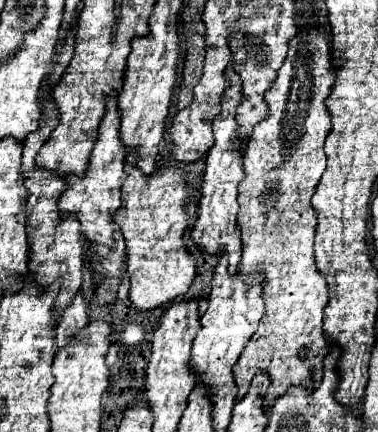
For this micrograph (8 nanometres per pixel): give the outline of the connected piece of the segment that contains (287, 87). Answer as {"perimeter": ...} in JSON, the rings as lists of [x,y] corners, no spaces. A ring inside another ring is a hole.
{"perimeter":[[[314,17],[314,21],[302,25],[302,27],[298,29],[298,33],[290,39],[290,43],[288,43],[288,57],[284,59],[284,65],[278,69],[276,81],[272,81],[270,89],[268,89],[266,95],[264,95],[264,101],[266,101],[266,105],[268,105],[268,117],[262,119],[262,121],[254,127],[254,131],[252,131],[252,135],[250,135],[250,141],[246,141],[246,149],[244,149],[244,171],[246,171],[246,177],[244,177],[244,181],[240,183],[240,189],[238,189],[238,191],[240,191],[240,195],[238,195],[240,211],[238,211],[236,223],[240,225],[240,231],[242,231],[242,261],[240,261],[240,267],[242,267],[244,273],[254,273],[254,275],[258,275],[258,277],[262,279],[262,291],[264,291],[266,311],[264,311],[264,317],[262,317],[262,321],[260,321],[256,333],[250,337],[248,345],[244,347],[240,359],[238,359],[236,365],[234,365],[234,379],[236,379],[236,385],[238,385],[238,387],[242,389],[242,393],[244,393],[244,389],[250,385],[250,381],[252,381],[252,377],[256,375],[258,369],[262,369],[264,373],[268,373],[268,375],[270,375],[270,387],[268,387],[268,393],[266,393],[266,399],[264,399],[264,401],[266,401],[264,405],[268,405],[268,409],[274,405],[276,397],[280,397],[282,393],[286,393],[286,389],[292,387],[292,385],[306,385],[308,389],[312,389],[312,387],[310,387],[310,381],[314,379],[314,381],[318,383],[318,381],[322,379],[322,359],[324,359],[324,355],[328,353],[328,343],[326,343],[326,337],[324,337],[324,331],[322,331],[322,311],[324,311],[324,307],[326,307],[326,303],[328,303],[328,287],[326,287],[326,277],[318,271],[316,259],[314,259],[316,215],[314,215],[310,197],[312,197],[312,193],[314,193],[314,189],[316,189],[316,185],[318,185],[318,181],[320,181],[320,177],[322,177],[322,173],[324,173],[324,169],[326,169],[324,139],[326,139],[328,133],[330,133],[332,121],[330,121],[330,113],[328,113],[328,107],[324,105],[324,101],[326,101],[326,97],[330,95],[330,89],[334,87],[336,65],[334,65],[332,47],[330,47],[330,43],[328,43],[328,39],[326,39],[324,27],[318,25],[316,19],[318,19],[318,17]]]}

